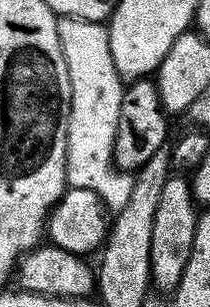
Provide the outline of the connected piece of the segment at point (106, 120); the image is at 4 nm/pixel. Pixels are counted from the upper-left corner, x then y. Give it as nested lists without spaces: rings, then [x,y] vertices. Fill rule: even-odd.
[[[61,18],[57,22],[59,46],[65,51],[71,78],[71,106],[67,122],[67,174],[69,188],[104,189],[113,167],[115,130],[119,126],[119,102],[123,91],[121,75],[111,62],[109,30],[104,23]]]

